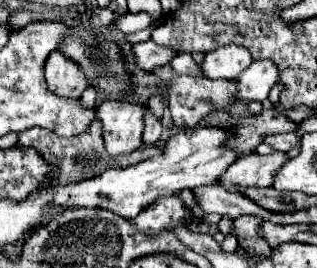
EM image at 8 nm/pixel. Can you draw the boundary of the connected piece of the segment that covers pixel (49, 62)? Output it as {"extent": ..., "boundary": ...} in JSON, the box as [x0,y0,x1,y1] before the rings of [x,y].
{"extent":[46,51,86,99],"boundary":[[[52,51],[50,59],[46,59],[46,85],[58,97],[78,99],[86,89],[86,77],[76,63],[62,53]]]}

